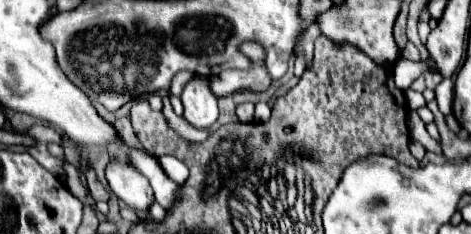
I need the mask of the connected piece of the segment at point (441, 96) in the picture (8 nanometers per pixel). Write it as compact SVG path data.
M444 78L436 88L436 102L444 116L452 114L452 98L454 98L454 82L450 78Z

